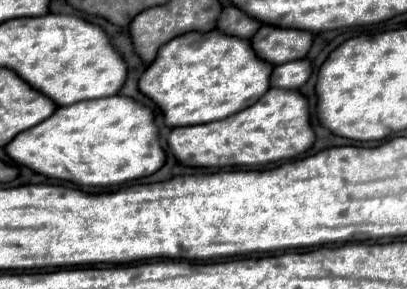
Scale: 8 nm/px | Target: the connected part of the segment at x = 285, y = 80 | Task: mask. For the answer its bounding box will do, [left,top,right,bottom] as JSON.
[271,58,313,90]

